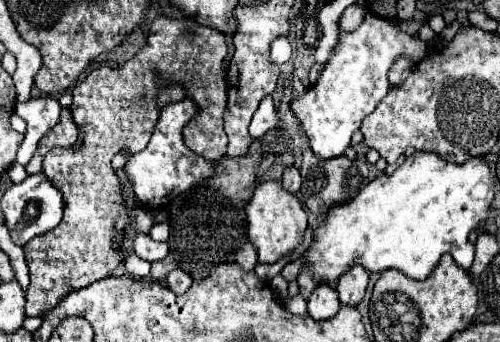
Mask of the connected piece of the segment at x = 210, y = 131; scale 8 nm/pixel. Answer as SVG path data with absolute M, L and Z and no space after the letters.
M157 16L155 20L153 20L153 24L151 24L151 30L149 30L149 38L147 38L147 46L133 58L133 60L129 60L123 68L107 68L107 66L103 66L103 68L97 68L97 70L93 70L79 86L75 86L73 88L73 104L71 104L71 116L73 116L73 122L77 124L77 128L79 128L79 140L77 140L77 144L73 146L73 148L69 148L69 150L61 150L61 148L53 148L53 150L49 150L47 152L47 156L45 156L45 160L43 160L43 172L45 174L49 174L49 180L51 182L55 182L57 186L61 186L61 192L65 194L65 216L63 216L63 220L59 222L59 226L55 226L53 230L49 230L49 234L41 234L41 236L37 236L37 238L33 238L33 240L29 240L27 244L25 244L25 258L27 258L27 266L29 266L29 274L31 274L31 286L29 286L29 290L27 290L27 316L43 316L47 310L51 310L51 308L55 308L57 306L57 302L67 294L67 292L71 292L71 290L77 290L77 288L85 288L85 286L89 286L91 282L95 282L95 280L101 280L101 278L105 278L105 276L109 276L121 262L123 262L123 256L121 256L121 248L119 250L113 250L111 248L111 244L113 244L113 238L117 236L117 232L121 232L121 230L125 230L125 226L127 226L127 222L129 222L129 210L127 210L127 206L125 206L125 198L123 198L123 188L121 188L121 182L119 182L119 178L117 178L117 174L115 174L115 170L111 168L111 158L123 148L123 146L127 146L127 148L131 148L131 152L140 152L147 146L147 142L149 142L149 138L151 138L151 132L153 132L153 128L155 128L155 124L157 124L157 120L159 120L159 112L157 112L157 106L155 106L155 80L153 80L153 70L159 70L161 72L161 78L165 80L165 82L179 82L179 84L183 84L185 86L185 90L187 90L187 98L191 98L191 100L195 100L197 102L197 106L199 106L199 114L185 126L182 130L183 142L185 142L185 146L189 148L189 150L193 150L195 154L199 154L199 156L203 156L205 160L209 160L209 162L217 162L219 158L223 158L225 156L225 152L227 152L227 134L225 134L225 126L223 126L223 122L225 122L225 110L227 110L227 84L225 84L225 78L223 78L223 58L225 58L225 54L227 54L227 44L225 44L225 36L219 32L219 30L213 30L213 28L207 28L207 26L201 26L201 24L197 24L193 18L169 18L169 16Z

